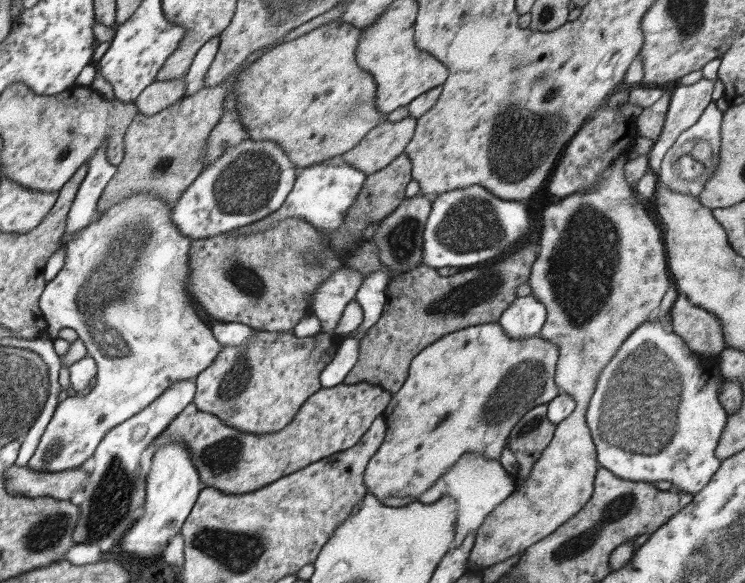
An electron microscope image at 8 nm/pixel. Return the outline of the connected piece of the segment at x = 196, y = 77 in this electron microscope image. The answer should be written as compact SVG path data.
M215 36L198 49L192 64L190 64L190 70L185 76L186 87L184 87L184 90L186 92L184 97L194 96L196 92L200 92L205 87L204 78L206 78L206 72L208 72L214 56L218 52L218 42L219 38Z

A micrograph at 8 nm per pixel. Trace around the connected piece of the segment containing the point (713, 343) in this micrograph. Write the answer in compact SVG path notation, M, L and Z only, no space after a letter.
M686 295L677 296L669 314L670 328L686 341L694 353L716 357L727 347L720 319L691 303Z

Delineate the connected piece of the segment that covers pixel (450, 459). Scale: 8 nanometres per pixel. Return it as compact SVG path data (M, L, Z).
M484 323L476 326L469 326L462 330L445 334L430 346L422 349L409 364L409 372L404 384L398 389L398 392L392 395L389 405L384 409L383 415L389 428L386 430L384 442L381 448L378 448L376 454L370 458L366 470L364 472L364 483L368 487L368 492L374 494L378 499L390 498L390 496L420 496L430 488L436 479L454 465L458 458L462 458L464 454L476 454L476 456L484 456L486 460L500 460L500 454L506 446L506 440L514 429L519 420L535 406L547 404L559 395L559 388L555 383L555 370L559 357L558 345L546 339L536 336L528 337L528 339L514 339L510 335L506 335L500 323Z

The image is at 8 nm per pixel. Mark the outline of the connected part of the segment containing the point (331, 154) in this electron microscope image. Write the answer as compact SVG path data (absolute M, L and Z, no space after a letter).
M346 22L326 23L294 40L270 48L240 72L236 85L238 114L250 139L270 139L280 145L296 168L312 167L334 161L353 150L372 128L386 120L386 115L380 113L376 106L374 76L356 63L360 32L361 29Z

